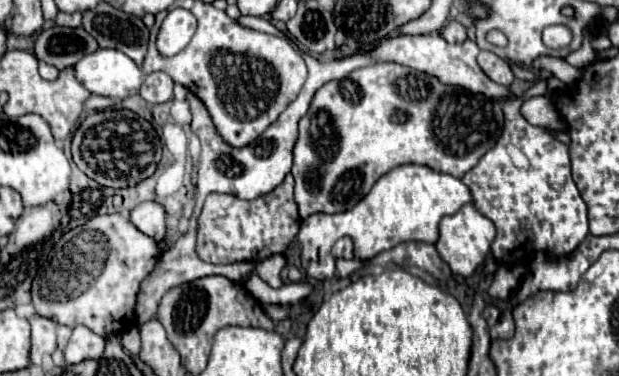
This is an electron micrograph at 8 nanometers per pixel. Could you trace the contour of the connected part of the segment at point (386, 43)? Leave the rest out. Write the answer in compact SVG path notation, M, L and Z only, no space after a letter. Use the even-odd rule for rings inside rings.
M429 34L429 36L389 36L385 40L375 42L367 52L365 52L373 62L395 62L407 68L415 68L419 72L427 72L435 78L439 78L443 84L451 86L461 86L471 92L485 94L489 98L505 98L509 90L501 84L491 82L485 72L477 64L477 54L479 48L473 40L465 40L463 44L449 44L443 40L441 34Z

